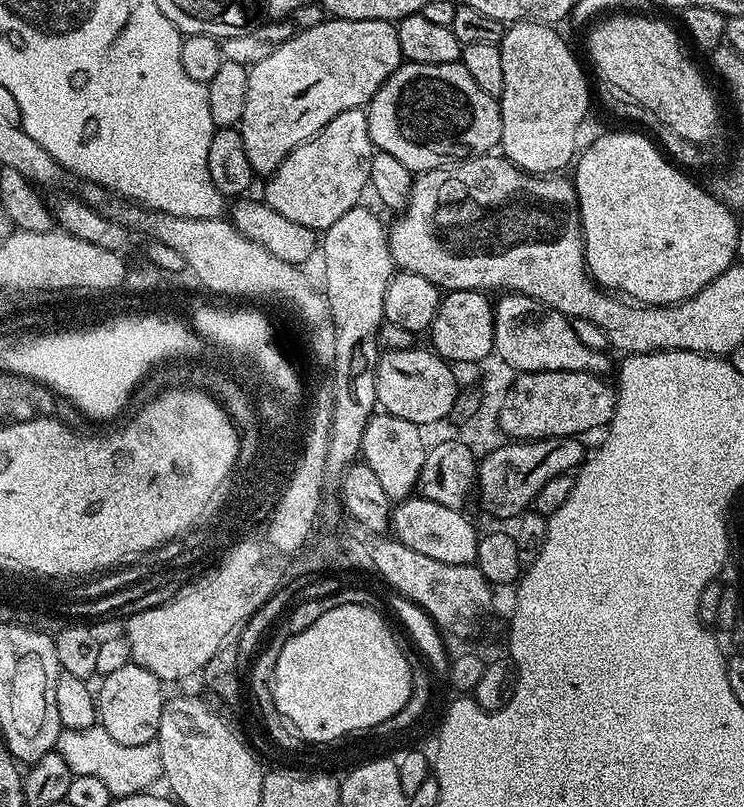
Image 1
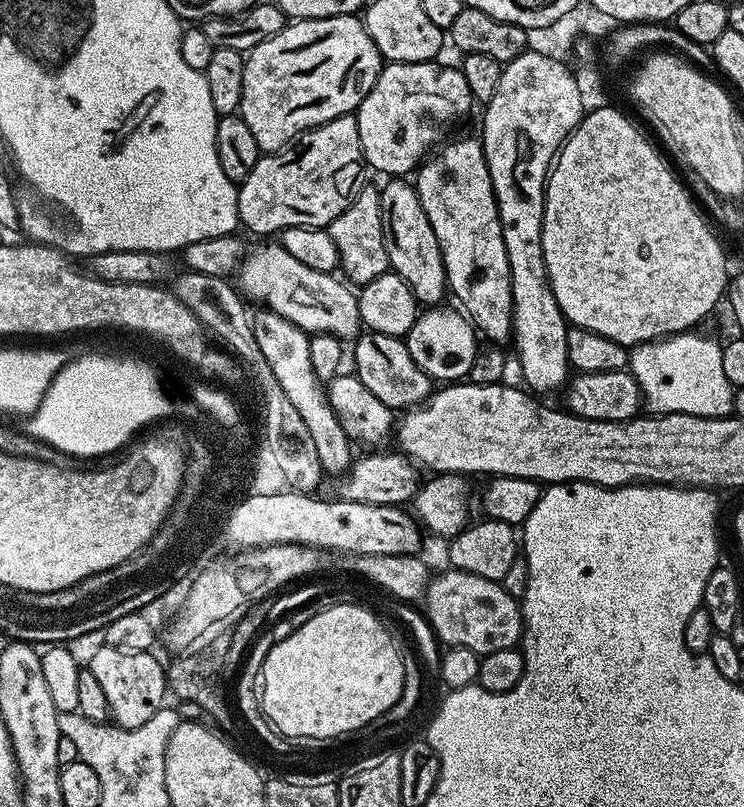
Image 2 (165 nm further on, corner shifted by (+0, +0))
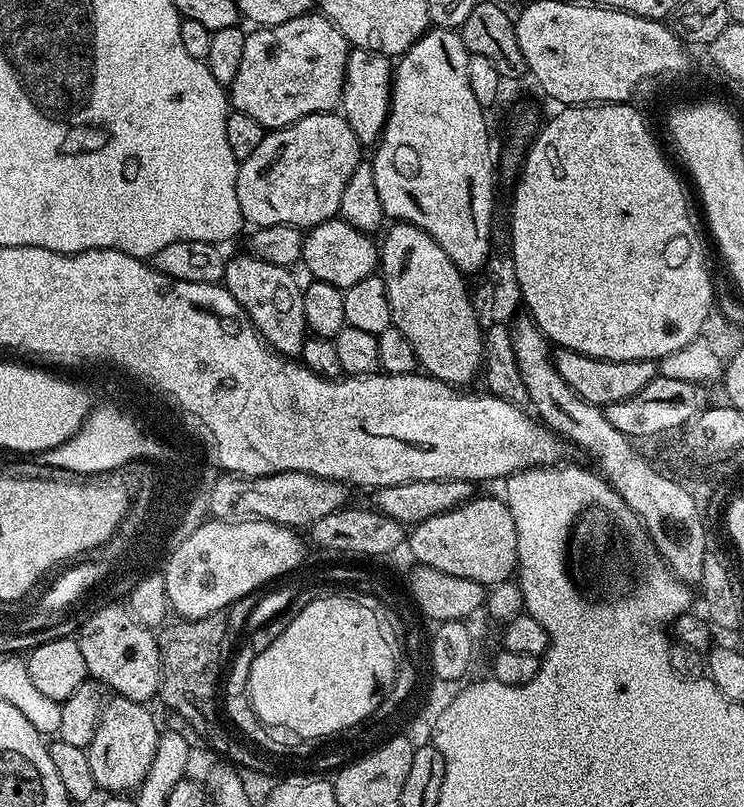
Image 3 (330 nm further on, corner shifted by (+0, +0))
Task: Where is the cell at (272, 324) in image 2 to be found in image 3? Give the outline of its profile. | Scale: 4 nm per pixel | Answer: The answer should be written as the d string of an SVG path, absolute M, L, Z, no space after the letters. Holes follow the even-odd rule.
M245 254L236 256L224 265L224 289L246 310L252 325L258 330L269 348L282 356L299 357L306 337L309 335L306 310L302 310L304 288L292 277L292 268L274 266L274 262L262 262L262 258Z

